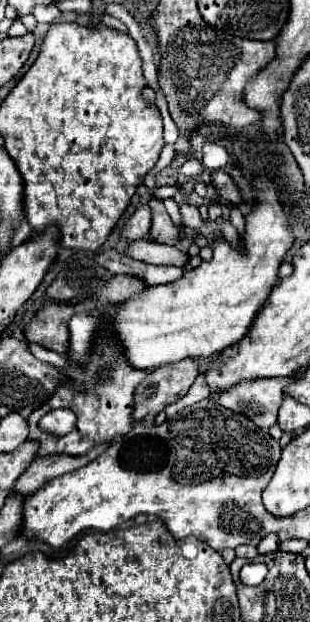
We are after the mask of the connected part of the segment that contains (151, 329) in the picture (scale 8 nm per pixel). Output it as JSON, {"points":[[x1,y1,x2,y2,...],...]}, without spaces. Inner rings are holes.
{"points":[[256,179,254,187,260,189,258,207,246,215,246,233,242,237,248,253,232,249,226,239,214,239,212,261,202,261,198,269,186,271,182,279,148,287,144,295,132,297,108,311,134,367,150,371,186,357,208,357,238,343,248,333,270,289,278,283,278,267,294,241,276,195,276,185]]}

